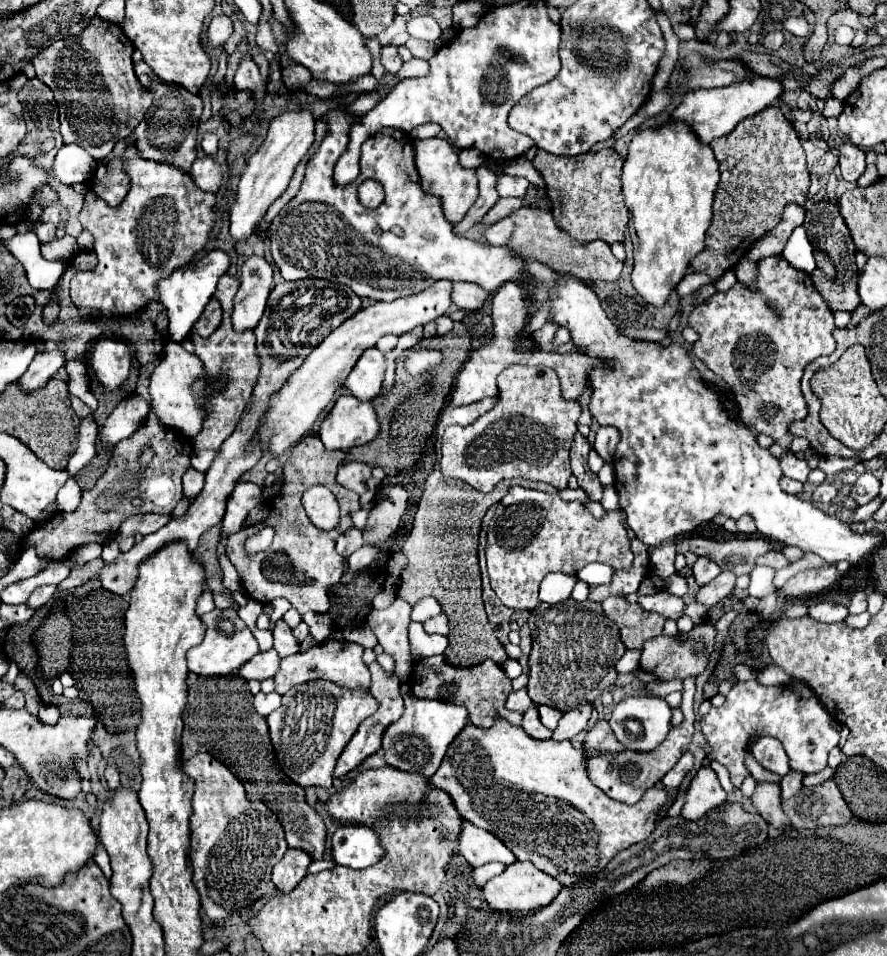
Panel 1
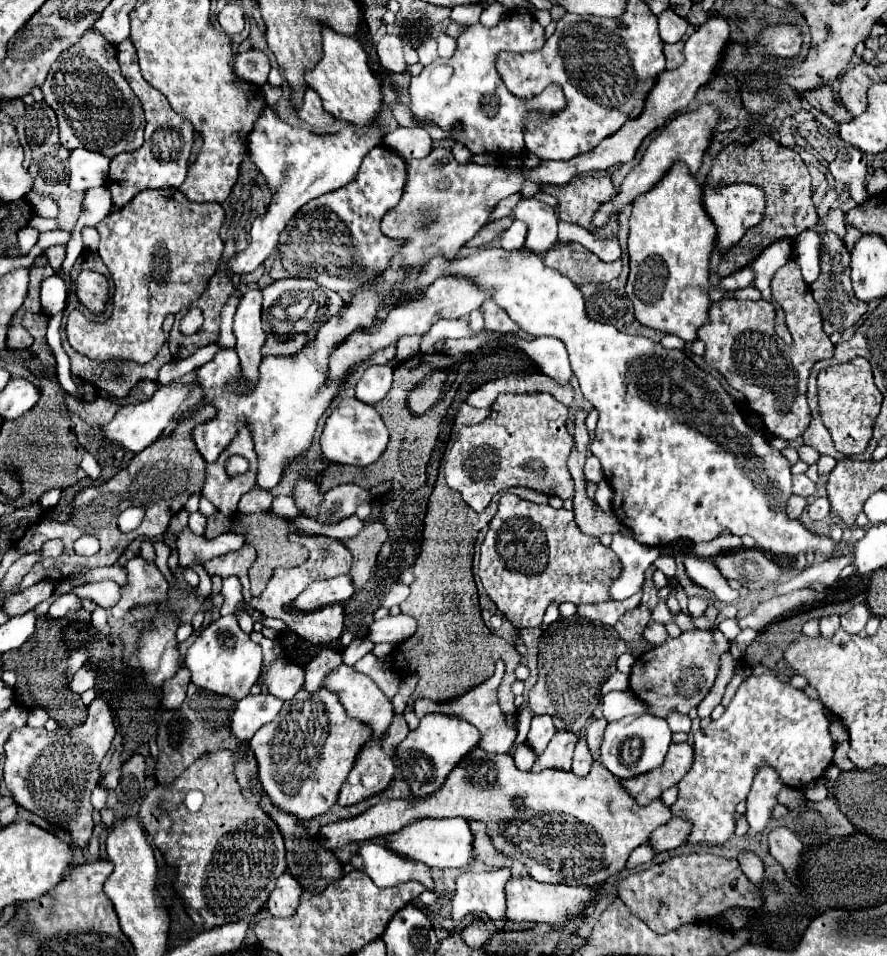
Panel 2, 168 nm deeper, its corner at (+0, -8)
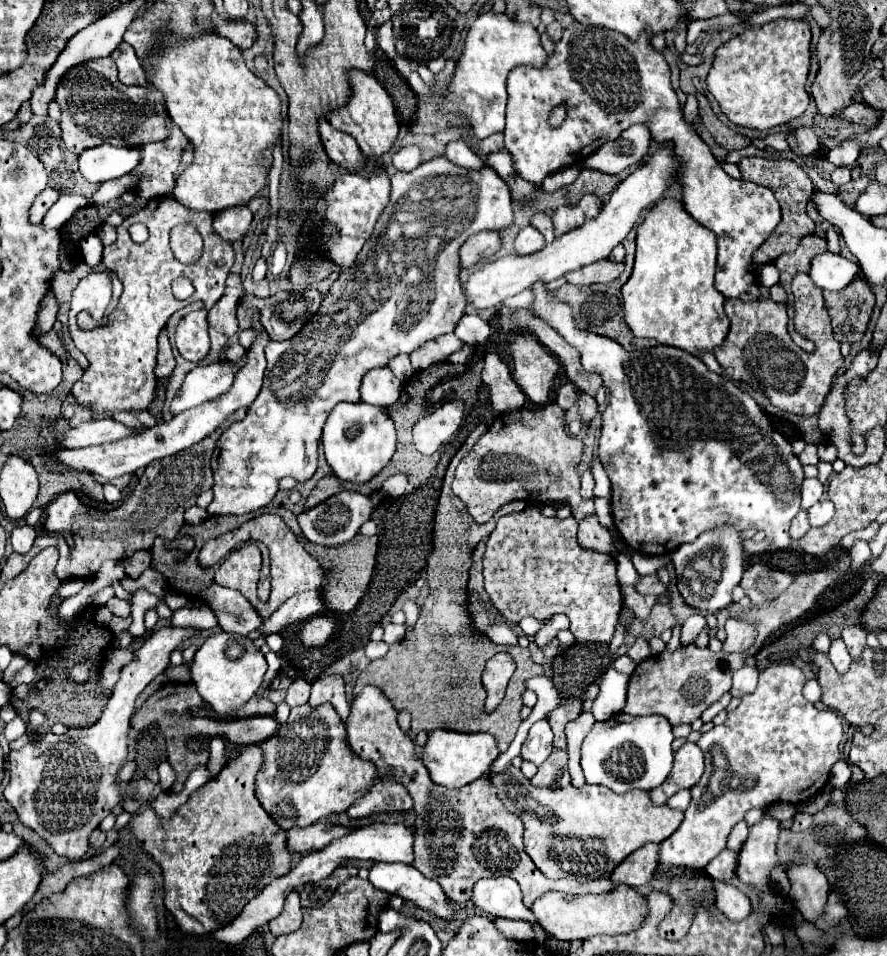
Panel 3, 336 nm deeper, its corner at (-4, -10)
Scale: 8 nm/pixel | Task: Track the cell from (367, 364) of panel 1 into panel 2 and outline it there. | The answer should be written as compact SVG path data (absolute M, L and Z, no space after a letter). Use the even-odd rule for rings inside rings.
M370 366L360 382L356 384L356 398L364 404L378 404L392 386L392 368L390 366Z

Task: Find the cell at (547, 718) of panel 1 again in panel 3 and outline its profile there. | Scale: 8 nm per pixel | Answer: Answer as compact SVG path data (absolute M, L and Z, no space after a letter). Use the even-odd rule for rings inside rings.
M538 720L532 724L526 742L522 744L522 758L534 762L536 766L540 766L552 752L552 740L554 740L554 732L548 724L548 720Z

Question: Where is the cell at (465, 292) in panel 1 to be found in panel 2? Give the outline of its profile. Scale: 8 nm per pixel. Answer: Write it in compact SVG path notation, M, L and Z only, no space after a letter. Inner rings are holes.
M486 300L482 304L482 312L484 312L484 320L486 320L486 328L488 330L520 332L520 326L516 322L512 322L510 316L494 300Z

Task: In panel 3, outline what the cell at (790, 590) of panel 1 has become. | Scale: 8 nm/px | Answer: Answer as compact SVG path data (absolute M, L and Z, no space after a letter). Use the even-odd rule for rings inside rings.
M728 618L726 622L726 640L724 640L724 652L742 652L748 650L756 640L756 624L744 622L736 618Z

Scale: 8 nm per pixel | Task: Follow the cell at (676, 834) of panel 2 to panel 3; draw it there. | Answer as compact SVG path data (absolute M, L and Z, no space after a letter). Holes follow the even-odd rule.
M644 844L642 848L638 848L636 852L632 852L614 872L612 872L612 880L614 886L618 886L620 882L628 884L628 886L642 886L646 882L650 882L656 866L658 866L658 854L660 854L660 846L662 844Z

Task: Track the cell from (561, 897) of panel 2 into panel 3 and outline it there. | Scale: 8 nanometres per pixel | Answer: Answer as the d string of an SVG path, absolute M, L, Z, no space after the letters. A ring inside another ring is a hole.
M620 884L606 894L582 894L572 896L564 892L546 892L532 904L532 914L538 924L556 940L584 940L596 934L626 934L638 928L646 916L646 904L640 894L630 886Z

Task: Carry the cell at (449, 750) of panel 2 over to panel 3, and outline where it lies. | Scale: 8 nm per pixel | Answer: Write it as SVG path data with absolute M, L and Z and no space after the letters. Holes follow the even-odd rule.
M432 730L428 732L428 742L422 748L420 760L430 772L430 778L434 784L440 784L444 788L462 788L482 774L490 770L490 764L498 758L500 750L496 746L494 736L490 734L464 734L454 730Z

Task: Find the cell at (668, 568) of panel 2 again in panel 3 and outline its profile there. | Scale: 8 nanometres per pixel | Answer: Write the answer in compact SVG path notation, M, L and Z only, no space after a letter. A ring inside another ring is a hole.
M634 552L632 554L634 566L638 570L640 576L648 576L648 574L656 574L660 568L666 568L670 564L670 556L660 556L660 558L652 558L652 556L644 556Z

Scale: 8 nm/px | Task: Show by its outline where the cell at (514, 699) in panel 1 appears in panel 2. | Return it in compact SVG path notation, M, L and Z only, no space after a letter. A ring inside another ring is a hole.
M528 710L518 711L517 718L518 718L518 727L517 727L518 735L515 740L514 746L512 746L511 750L509 751L509 754L511 756L514 755L516 746L526 739L528 730L530 729L530 723L532 720L532 716Z

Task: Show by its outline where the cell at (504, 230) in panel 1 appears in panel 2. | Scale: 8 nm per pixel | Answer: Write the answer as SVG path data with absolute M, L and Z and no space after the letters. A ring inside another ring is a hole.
M514 220L512 226L502 234L502 248L504 250L518 250L522 248L526 242L526 224L522 224L520 220Z

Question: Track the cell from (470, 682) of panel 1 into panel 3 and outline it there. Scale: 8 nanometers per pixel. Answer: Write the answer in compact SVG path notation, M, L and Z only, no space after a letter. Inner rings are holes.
M506 652L496 654L486 664L486 668L484 668L484 688L488 692L488 698L486 698L486 704L484 704L484 712L494 712L500 706L512 674L514 674L514 660Z

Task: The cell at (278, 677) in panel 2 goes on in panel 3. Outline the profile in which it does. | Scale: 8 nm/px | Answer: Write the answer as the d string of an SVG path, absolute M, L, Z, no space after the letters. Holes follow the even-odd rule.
M298 678L290 684L286 702L288 702L288 706L302 706L308 702L308 696L310 696L310 684L304 678Z

